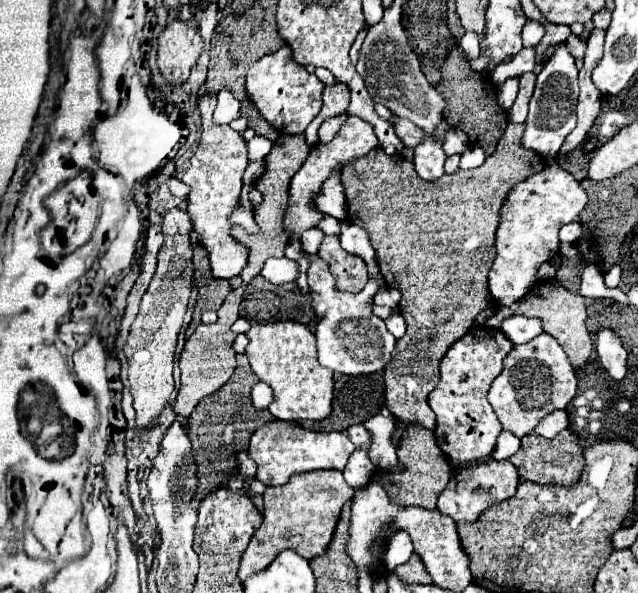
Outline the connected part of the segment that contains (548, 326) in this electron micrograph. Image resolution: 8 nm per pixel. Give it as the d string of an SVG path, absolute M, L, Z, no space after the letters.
M537 283L521 301L513 303L511 307L495 307L495 315L487 321L487 325L497 329L505 317L517 315L517 313L525 315L525 317L539 319L541 325L543 325L543 331L553 335L559 341L559 345L563 347L563 351L567 353L567 357L569 357L569 361L575 369L587 367L587 363L591 359L591 353L593 353L593 341L591 341L591 335L585 327L587 309L585 309L585 299L581 295L573 295L561 285L551 287L547 283Z

